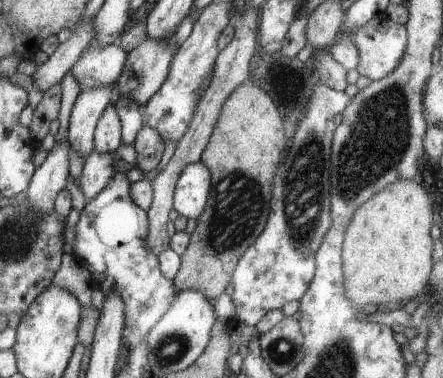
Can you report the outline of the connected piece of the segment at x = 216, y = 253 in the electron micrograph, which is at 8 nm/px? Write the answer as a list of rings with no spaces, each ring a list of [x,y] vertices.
[[[245,80],[227,95],[225,102],[221,105],[205,150],[200,156],[200,161],[209,170],[212,187],[201,214],[196,218],[196,225],[189,235],[189,242],[183,254],[180,254],[179,268],[171,279],[176,291],[187,290],[187,288],[199,290],[208,301],[213,302],[225,290],[237,259],[252,242],[255,242],[255,238],[265,228],[270,209],[271,190],[273,190],[271,178],[281,160],[285,144],[288,145],[288,140],[283,134],[283,124],[281,124],[275,104],[259,86]]]

